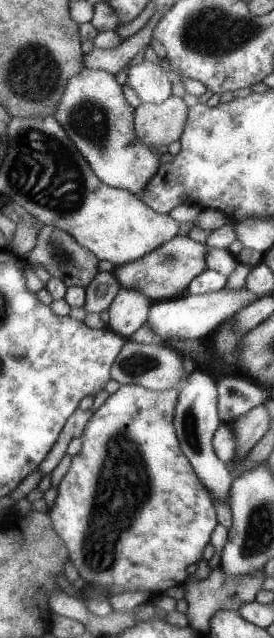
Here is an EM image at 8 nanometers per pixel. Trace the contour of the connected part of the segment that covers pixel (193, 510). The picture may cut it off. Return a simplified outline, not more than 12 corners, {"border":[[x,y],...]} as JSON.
{"border":[[121,385],[49,508],[81,582],[164,594],[216,528],[178,389]]}

